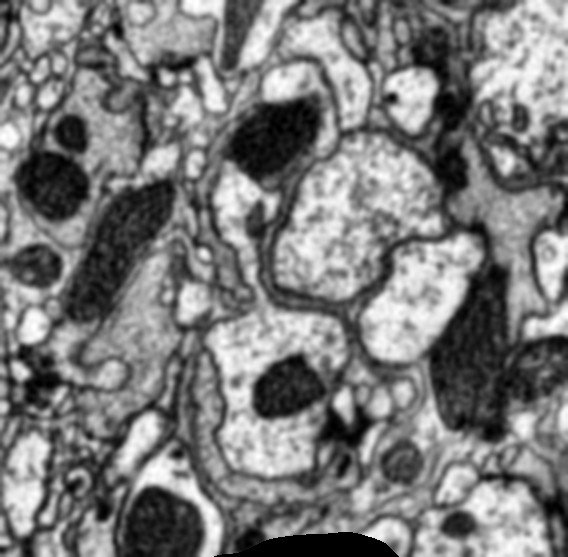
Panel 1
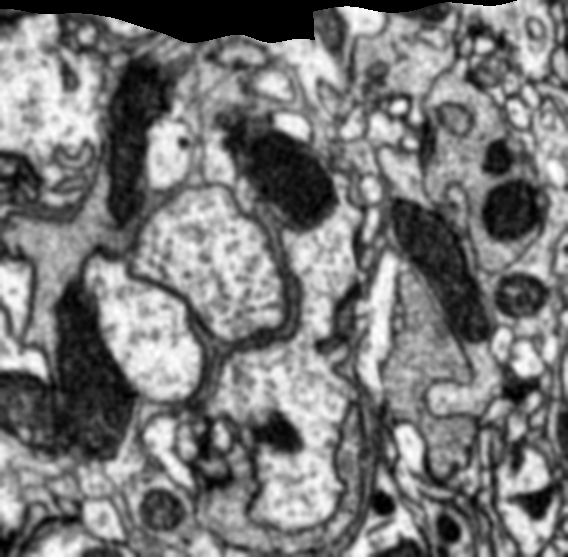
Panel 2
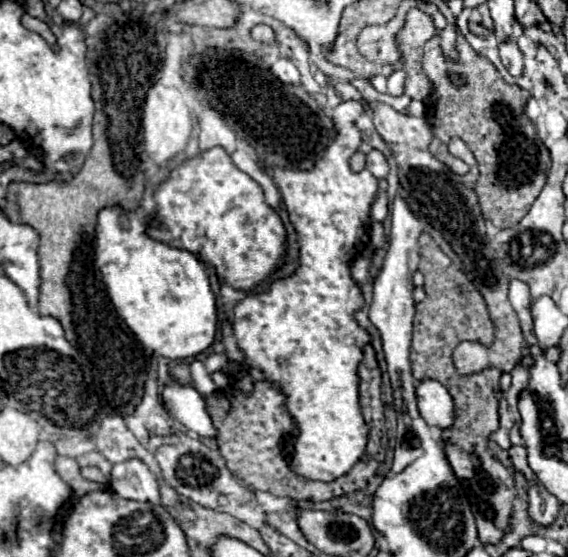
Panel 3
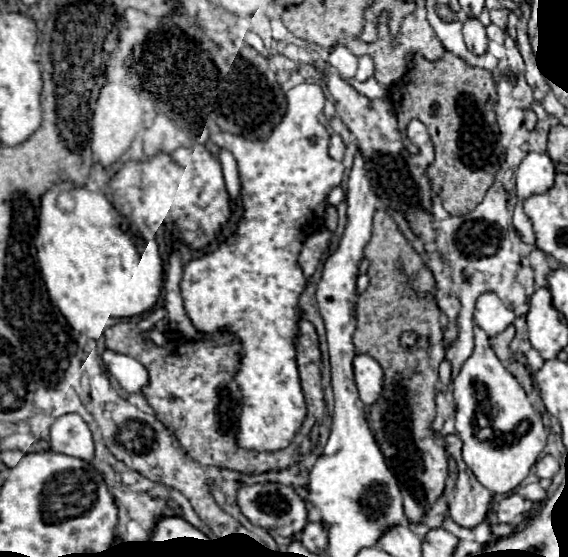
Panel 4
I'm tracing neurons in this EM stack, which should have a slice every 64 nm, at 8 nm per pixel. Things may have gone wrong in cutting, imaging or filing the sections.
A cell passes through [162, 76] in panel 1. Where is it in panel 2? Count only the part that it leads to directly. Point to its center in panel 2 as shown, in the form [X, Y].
[400, 106]

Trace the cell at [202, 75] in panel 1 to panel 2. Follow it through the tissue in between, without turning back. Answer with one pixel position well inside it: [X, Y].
[355, 127]

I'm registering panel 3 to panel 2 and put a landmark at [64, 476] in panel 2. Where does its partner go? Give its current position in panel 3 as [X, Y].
[92, 446]

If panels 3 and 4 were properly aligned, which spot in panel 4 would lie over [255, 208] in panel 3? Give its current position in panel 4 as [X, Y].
[211, 177]

